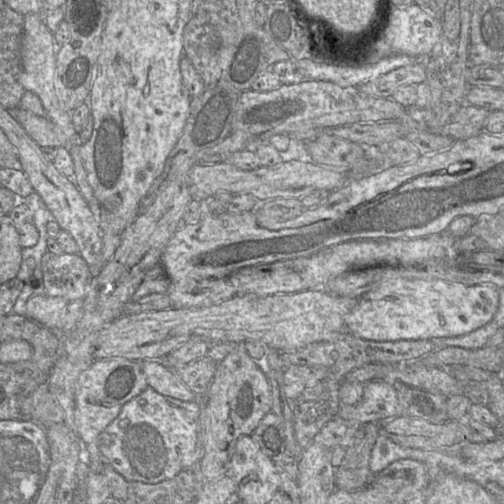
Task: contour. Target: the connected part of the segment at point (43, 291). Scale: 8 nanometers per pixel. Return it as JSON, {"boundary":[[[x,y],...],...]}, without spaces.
{"boundary":[[[47,251],[41,258],[42,279],[34,295],[62,297],[68,302],[84,299],[90,280],[89,265],[77,254],[54,255]]]}

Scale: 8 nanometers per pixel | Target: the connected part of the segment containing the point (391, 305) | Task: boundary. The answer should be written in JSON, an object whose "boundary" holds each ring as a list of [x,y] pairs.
{"boundary":[[[390,263],[388,268],[382,270],[378,274],[378,285],[375,288],[372,288],[361,298],[359,298],[358,304],[355,308],[345,316],[344,324],[345,330],[348,330],[353,335],[360,337],[365,340],[374,340],[374,341],[397,341],[397,340],[422,340],[422,339],[435,339],[440,337],[454,337],[460,336],[463,334],[470,333],[490,322],[495,313],[497,312],[499,305],[499,290],[493,284],[479,284],[479,285],[465,285],[457,282],[449,282],[441,279],[432,279],[432,280],[423,280],[423,279],[407,279],[400,276],[400,267],[408,267],[405,265],[396,265],[396,263]]]}

